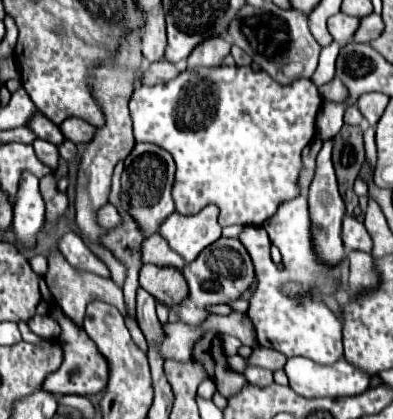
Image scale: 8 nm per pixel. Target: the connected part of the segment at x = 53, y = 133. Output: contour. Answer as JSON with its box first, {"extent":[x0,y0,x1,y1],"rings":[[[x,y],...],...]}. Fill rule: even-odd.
{"extent":[28,113,64,145],"rings":[[[42,113],[32,115],[32,123],[28,123],[28,129],[32,129],[36,133],[36,137],[50,141],[54,145],[60,145],[64,141],[64,135],[60,133],[58,125],[54,125],[48,117],[44,117]]]}

